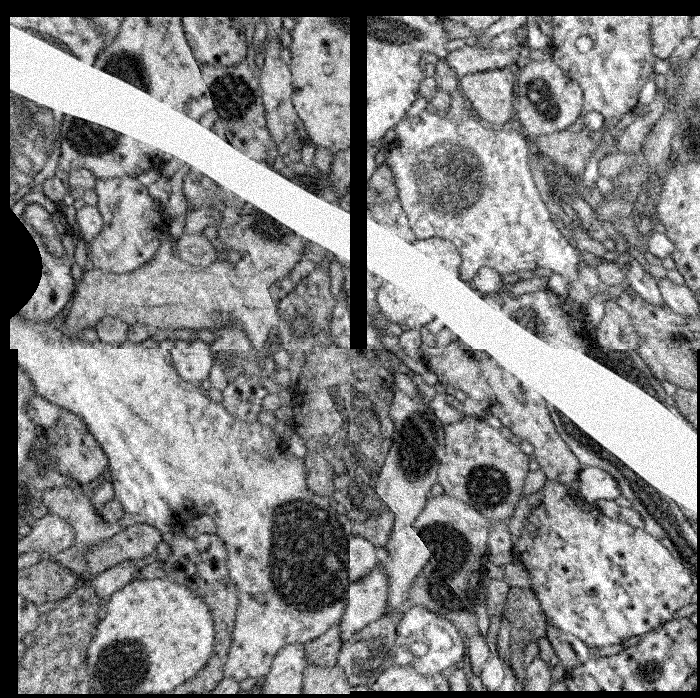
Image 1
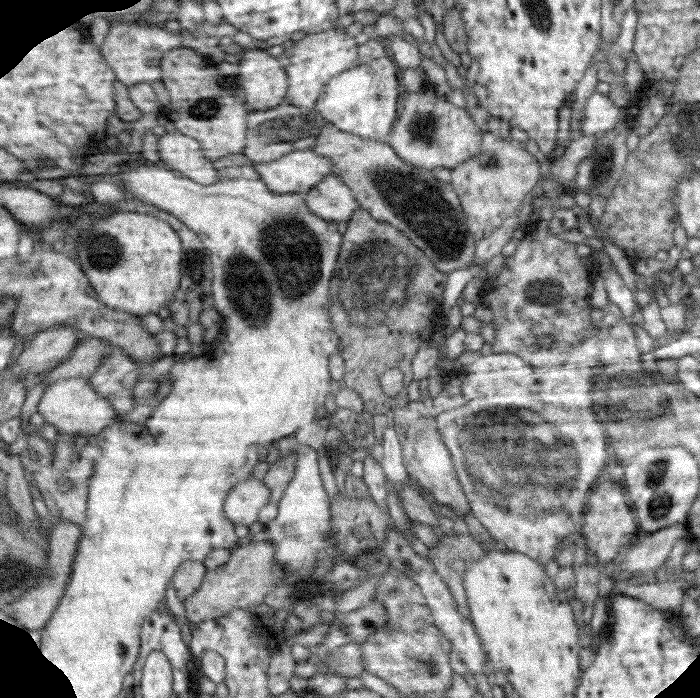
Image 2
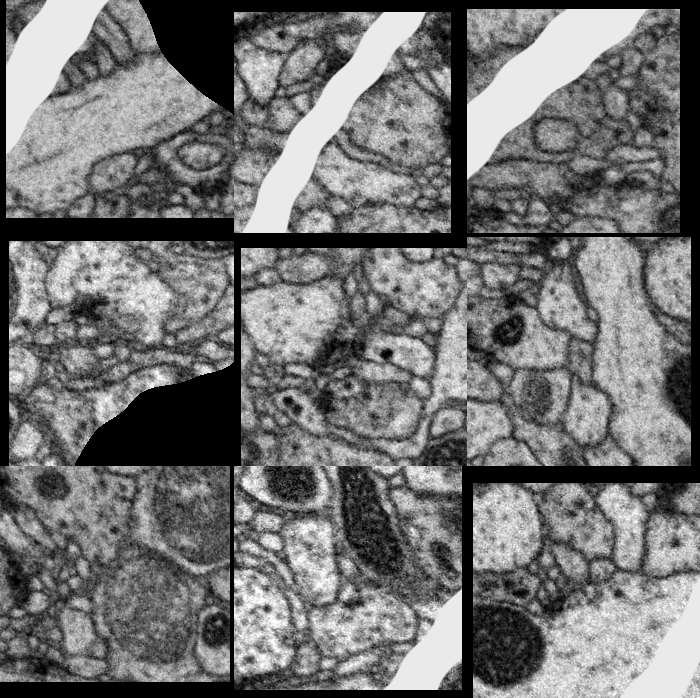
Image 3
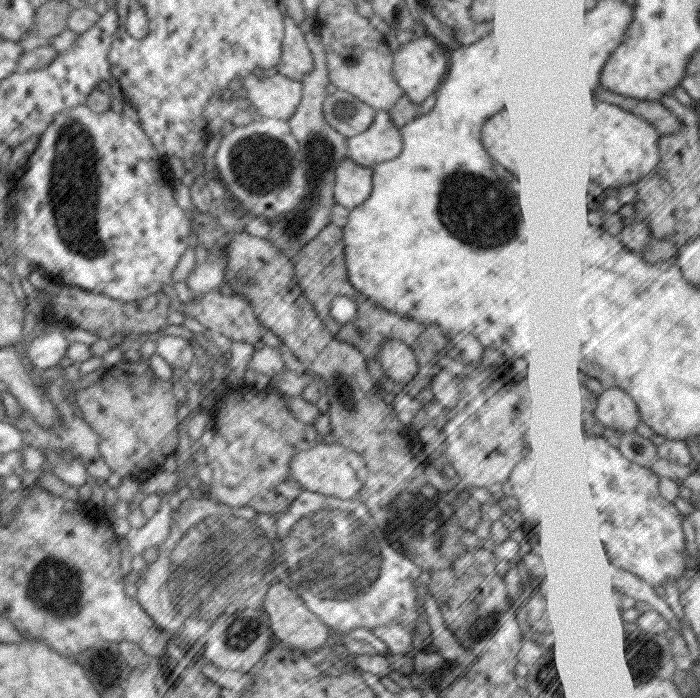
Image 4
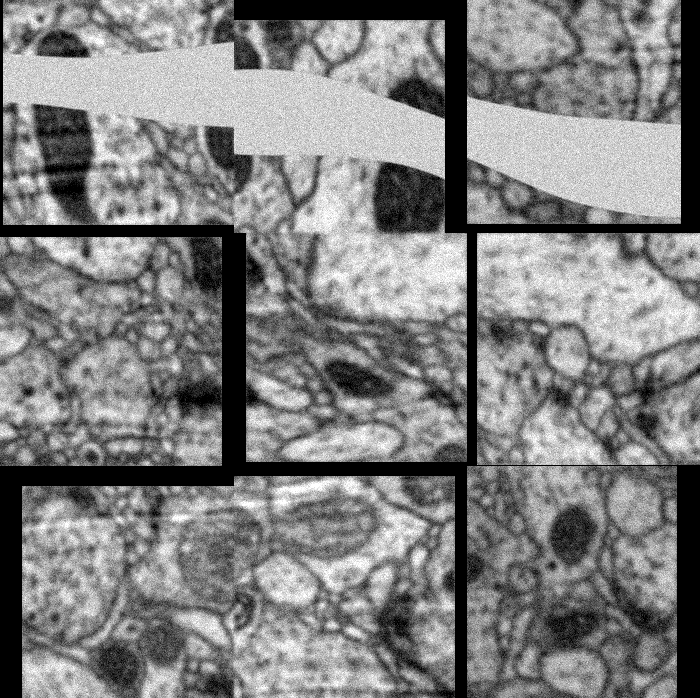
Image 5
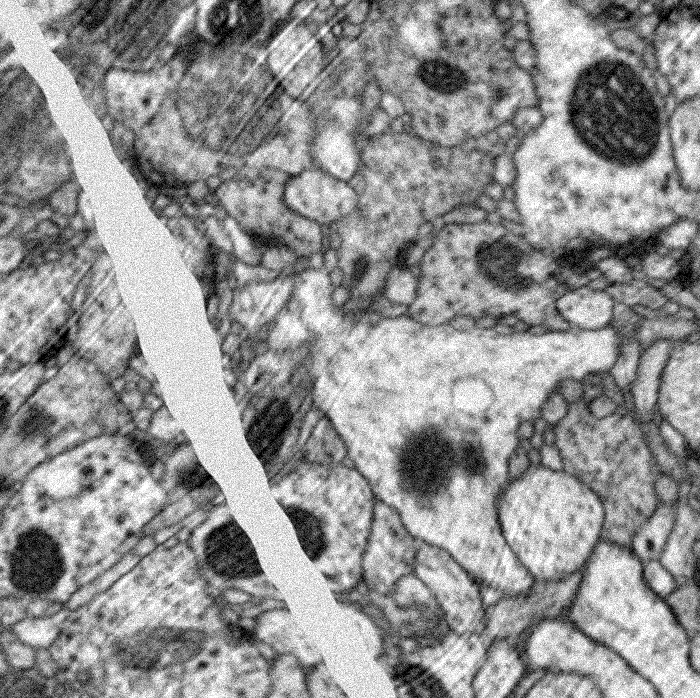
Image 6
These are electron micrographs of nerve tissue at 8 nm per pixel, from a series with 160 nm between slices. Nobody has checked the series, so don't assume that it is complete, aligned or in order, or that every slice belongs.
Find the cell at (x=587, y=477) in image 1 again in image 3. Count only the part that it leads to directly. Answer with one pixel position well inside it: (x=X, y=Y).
(x=260, y=70)

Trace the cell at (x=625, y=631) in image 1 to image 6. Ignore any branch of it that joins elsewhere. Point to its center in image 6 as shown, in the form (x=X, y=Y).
(x=78, y=512)

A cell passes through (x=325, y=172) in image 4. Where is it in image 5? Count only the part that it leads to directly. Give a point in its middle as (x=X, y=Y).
(x=284, y=34)

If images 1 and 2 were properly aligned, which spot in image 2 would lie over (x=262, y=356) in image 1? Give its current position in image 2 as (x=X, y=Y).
(x=312, y=453)

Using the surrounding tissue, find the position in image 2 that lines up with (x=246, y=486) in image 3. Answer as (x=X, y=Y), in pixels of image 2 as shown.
(x=385, y=68)

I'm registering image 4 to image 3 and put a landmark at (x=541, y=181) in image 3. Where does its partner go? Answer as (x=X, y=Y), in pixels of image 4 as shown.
(x=348, y=387)

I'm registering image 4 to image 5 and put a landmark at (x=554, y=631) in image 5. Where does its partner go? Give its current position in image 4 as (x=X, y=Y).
(x=630, y=656)

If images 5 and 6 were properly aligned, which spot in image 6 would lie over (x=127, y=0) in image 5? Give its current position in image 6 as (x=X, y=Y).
(x=107, y=611)

